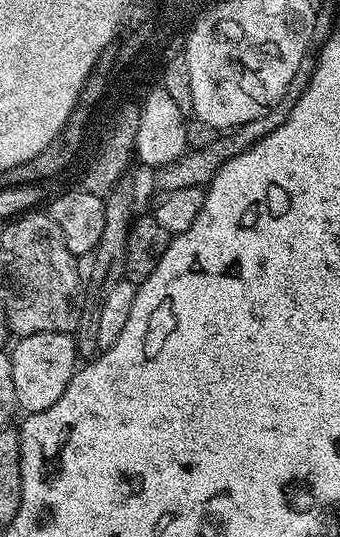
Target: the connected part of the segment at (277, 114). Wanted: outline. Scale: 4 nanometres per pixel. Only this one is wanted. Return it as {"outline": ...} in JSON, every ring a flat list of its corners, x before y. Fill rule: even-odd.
{"outline":[[305,60,301,64,301,68,297,68,297,76,293,76,293,80,287,89,287,95,283,97,282,103,270,110,265,116,261,116,257,120,247,122,243,126,234,127,230,132,224,133,215,143,212,144,211,150,195,150,185,152,175,162,170,162,169,165,162,167,158,171,159,182,164,187,164,191,170,192,173,190,180,190,186,186,201,186,206,187,210,183,211,178,215,175,216,170,220,166,229,161,230,158,240,154,241,151,247,150,250,146,260,142,263,137,269,132,273,132,285,121,290,110,295,107,297,100,305,92,305,88,311,79,311,72,313,66,310,61],[192,153,192,154,191,154]]}

